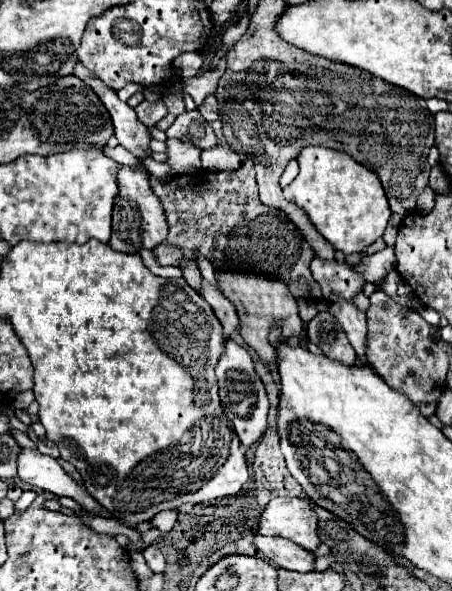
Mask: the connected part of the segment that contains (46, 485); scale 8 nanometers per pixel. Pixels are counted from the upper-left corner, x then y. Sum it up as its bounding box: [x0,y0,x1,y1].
[18,447,104,515]

